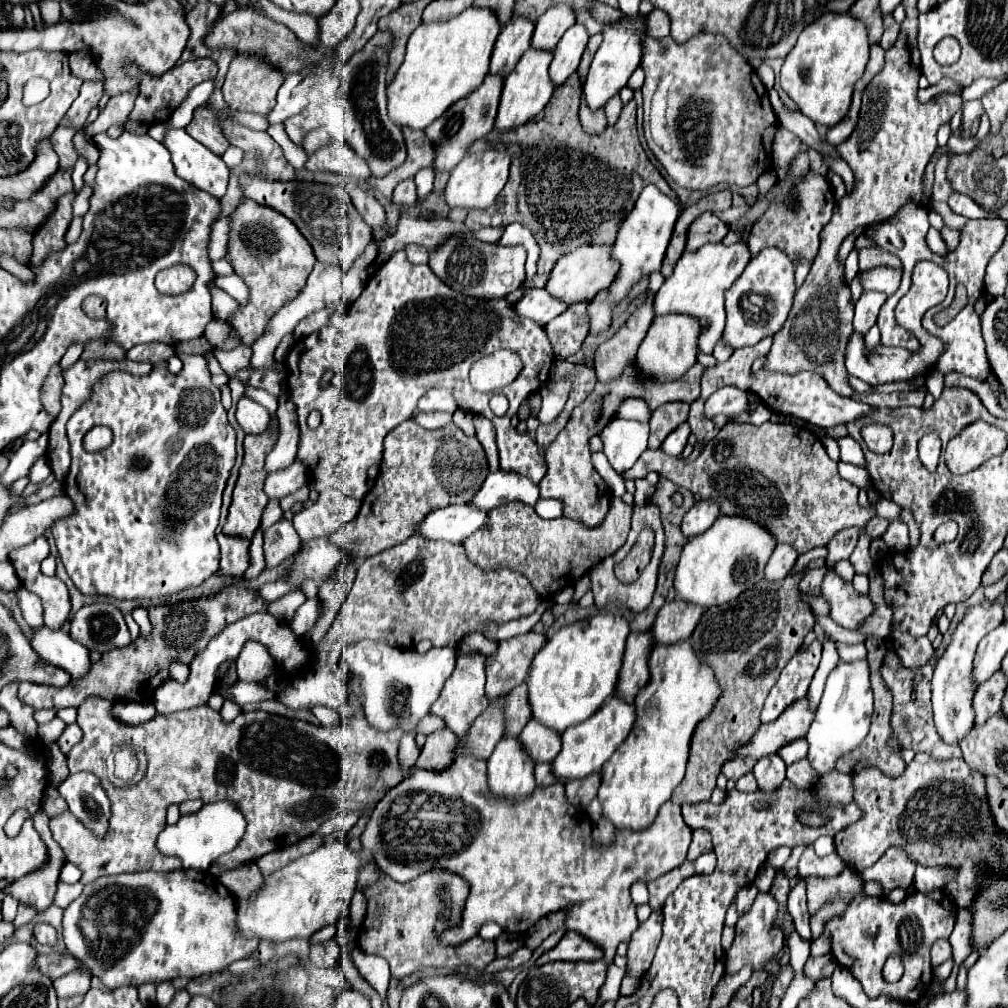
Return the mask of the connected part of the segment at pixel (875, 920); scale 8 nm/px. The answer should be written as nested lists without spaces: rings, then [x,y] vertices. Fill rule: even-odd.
[[[845,868],[839,876],[831,876],[831,878],[819,878],[819,876],[807,876],[805,878],[807,884],[807,906],[809,912],[813,914],[821,904],[829,902],[833,896],[845,896],[851,898],[851,904],[847,908],[847,912],[843,916],[839,916],[837,920],[831,920],[829,926],[825,926],[827,932],[831,932],[833,936],[833,948],[831,954],[835,956],[837,964],[841,964],[843,968],[847,968],[863,986],[865,994],[869,998],[877,998],[881,994],[891,996],[891,998],[899,998],[903,1002],[917,1002],[925,990],[929,988],[931,982],[931,962],[929,962],[929,950],[931,944],[939,938],[949,938],[955,926],[955,916],[957,916],[957,908],[951,902],[951,898],[943,892],[943,890],[933,890],[933,892],[911,892],[903,902],[893,904],[887,898],[867,898],[863,896],[863,882],[857,880],[857,872],[851,868]],[[891,954],[901,954],[903,956],[903,964],[905,964],[905,974],[899,982],[895,984],[887,984],[881,976],[881,968],[885,964],[885,960]]]

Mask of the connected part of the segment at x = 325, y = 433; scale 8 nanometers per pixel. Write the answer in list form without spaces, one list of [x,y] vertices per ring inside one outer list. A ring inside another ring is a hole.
[[[397,250],[373,274],[373,278],[375,280],[369,280],[363,294],[353,302],[349,314],[337,318],[337,322],[331,320],[331,324],[321,328],[319,332],[297,340],[285,358],[285,364],[289,368],[287,384],[293,390],[293,402],[297,408],[299,430],[301,430],[297,458],[303,460],[309,468],[315,468],[317,462],[323,458],[325,450],[345,442],[345,446],[351,448],[349,452],[353,454],[353,484],[355,484],[353,498],[361,500],[367,494],[367,468],[377,466],[381,462],[383,438],[387,436],[387,432],[413,416],[417,408],[417,400],[427,390],[443,386],[455,394],[455,400],[463,410],[473,414],[481,414],[481,410],[489,410],[489,420],[493,422],[497,432],[501,468],[527,474],[537,484],[547,472],[545,458],[539,452],[535,440],[531,440],[527,433],[518,433],[516,427],[511,426],[511,416],[517,412],[519,404],[531,392],[537,392],[549,380],[549,372],[553,366],[553,348],[545,334],[545,328],[525,316],[519,316],[513,310],[513,304],[509,304],[505,298],[481,300],[481,298],[471,298],[451,290],[433,274],[429,266],[411,264],[407,260],[405,250]],[[499,348],[513,348],[523,360],[521,376],[511,386],[505,386],[501,390],[501,394],[509,398],[509,410],[501,418],[497,418],[489,408],[491,394],[475,392],[473,386],[469,384],[469,370],[473,362]],[[327,370],[333,370],[333,380],[327,390],[321,390],[319,380]],[[311,410],[321,412],[321,424],[315,430],[307,426],[307,416]]]

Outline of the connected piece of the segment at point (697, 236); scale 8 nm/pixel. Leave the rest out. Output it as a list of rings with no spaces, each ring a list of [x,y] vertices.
[[[705,212],[697,220],[693,220],[687,230],[687,250],[693,252],[703,244],[721,242],[727,232],[729,232],[729,226],[723,220],[719,220],[711,212]]]

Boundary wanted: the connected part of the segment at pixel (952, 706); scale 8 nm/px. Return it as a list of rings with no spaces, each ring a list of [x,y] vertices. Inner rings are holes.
[[[985,600],[985,602],[969,608],[965,618],[959,622],[959,626],[955,630],[951,644],[947,646],[945,654],[939,658],[939,662],[935,666],[933,680],[931,680],[931,702],[933,702],[937,732],[941,734],[941,738],[947,744],[957,744],[957,736],[965,736],[965,732],[969,732],[969,728],[973,726],[973,720],[975,720],[975,710],[973,710],[975,650],[977,650],[981,638],[987,632],[991,632],[993,628],[997,628],[1001,622],[1003,622],[1003,604],[997,600],[995,602]]]

